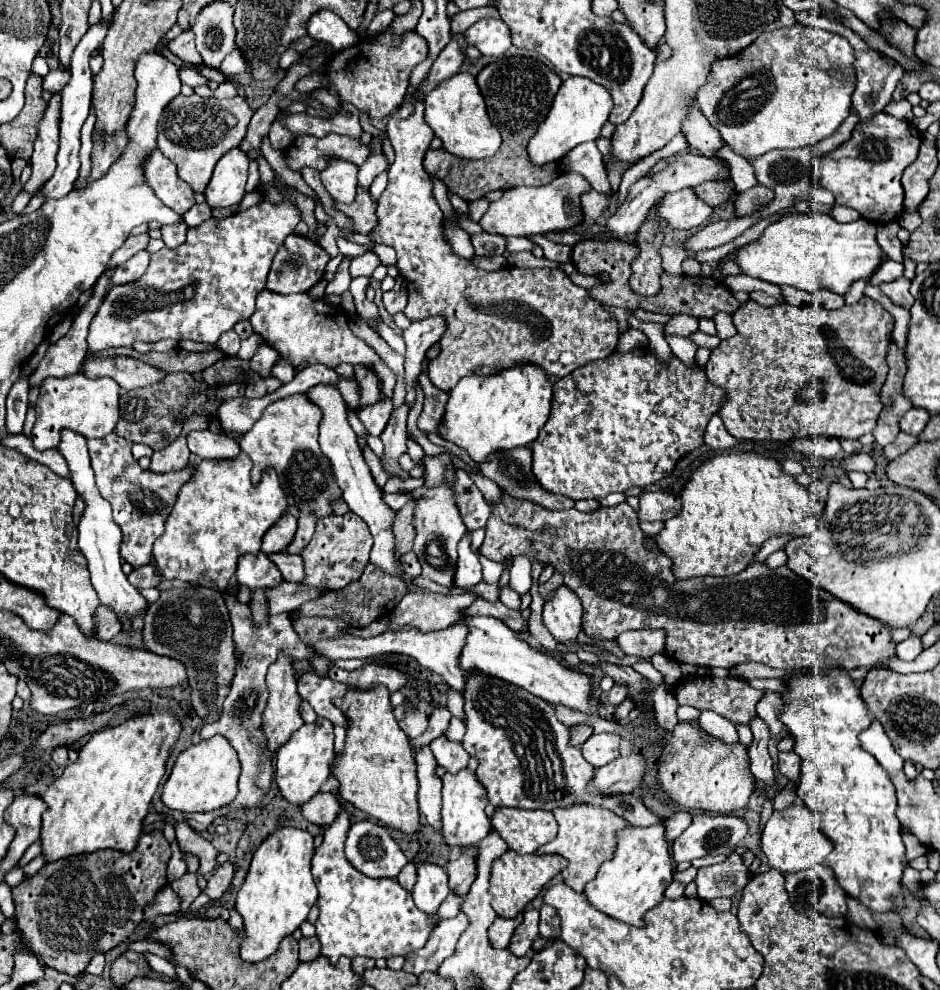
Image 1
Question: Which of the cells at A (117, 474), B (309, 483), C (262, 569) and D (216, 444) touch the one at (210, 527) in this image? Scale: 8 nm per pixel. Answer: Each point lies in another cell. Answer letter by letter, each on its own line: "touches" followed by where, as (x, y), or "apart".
A: touches (170, 513)
B: touches (261, 477)
C: touches (241, 557)
D: touches (220, 460)

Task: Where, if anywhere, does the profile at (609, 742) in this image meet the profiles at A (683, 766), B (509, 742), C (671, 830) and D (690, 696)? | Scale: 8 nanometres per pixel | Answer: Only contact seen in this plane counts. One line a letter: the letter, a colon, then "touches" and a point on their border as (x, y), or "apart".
A: apart
B: touches (585, 759)
C: apart
D: apart

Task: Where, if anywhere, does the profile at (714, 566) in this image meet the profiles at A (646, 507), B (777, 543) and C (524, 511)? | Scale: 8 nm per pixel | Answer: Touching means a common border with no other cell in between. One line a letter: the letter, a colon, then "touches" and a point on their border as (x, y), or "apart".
A: touches (679, 511)
B: touches (766, 540)
C: touches (699, 576)

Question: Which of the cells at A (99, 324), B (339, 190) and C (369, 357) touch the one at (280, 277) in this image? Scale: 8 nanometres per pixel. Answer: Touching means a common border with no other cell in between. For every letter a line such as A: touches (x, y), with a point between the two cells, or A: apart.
A: touches (274, 258)
B: apart
C: touches (285, 294)

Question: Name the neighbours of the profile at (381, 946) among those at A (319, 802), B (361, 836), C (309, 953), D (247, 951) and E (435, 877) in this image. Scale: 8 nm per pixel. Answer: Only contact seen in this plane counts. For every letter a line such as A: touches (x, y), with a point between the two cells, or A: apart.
A: touches (335, 819)
B: touches (355, 867)
C: touches (319, 944)
D: touches (311, 873)
E: touches (418, 908)

